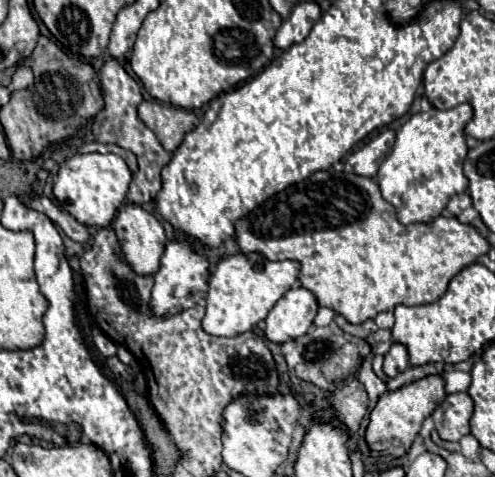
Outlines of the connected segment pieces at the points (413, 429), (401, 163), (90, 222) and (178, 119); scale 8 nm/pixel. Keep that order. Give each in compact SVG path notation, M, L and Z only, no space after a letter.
M425 376L421 380L415 380L407 386L401 386L399 390L385 392L377 406L371 412L371 424L367 428L367 444L371 450L391 456L405 456L419 434L421 422L431 416L431 412L443 402L445 398L445 378L443 376Z
M459 104L449 110L431 108L429 112L413 114L397 132L393 152L379 166L377 182L401 224L431 224L455 194L467 190L469 180L463 174L463 162L467 158L463 128L471 120L471 114L469 104Z
M99 152L76 154L67 158L57 172L53 194L59 206L85 226L109 226L119 206L125 202L125 194L131 182L131 172L125 160L117 154Z
M157 100L141 102L139 114L141 120L157 134L163 148L169 152L175 152L183 142L185 134L199 124L199 118L193 112L175 106L165 106Z

